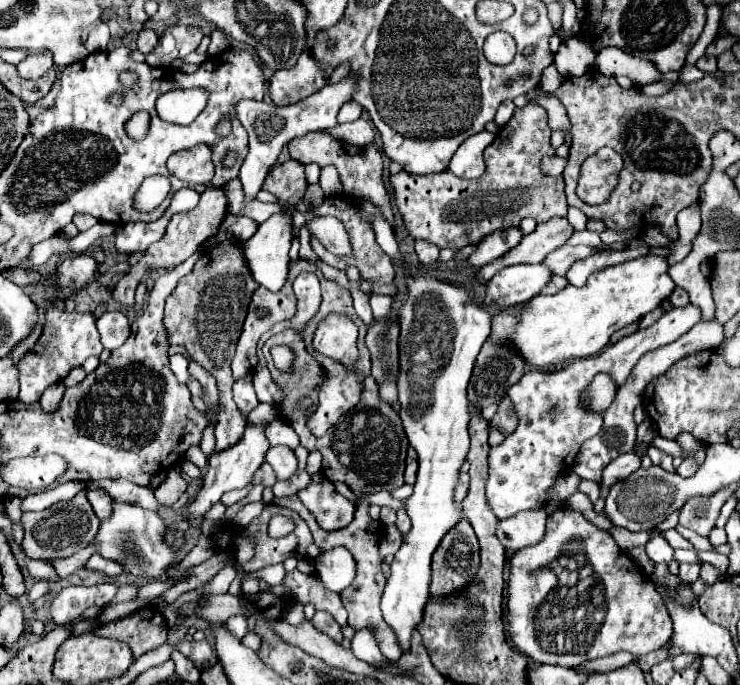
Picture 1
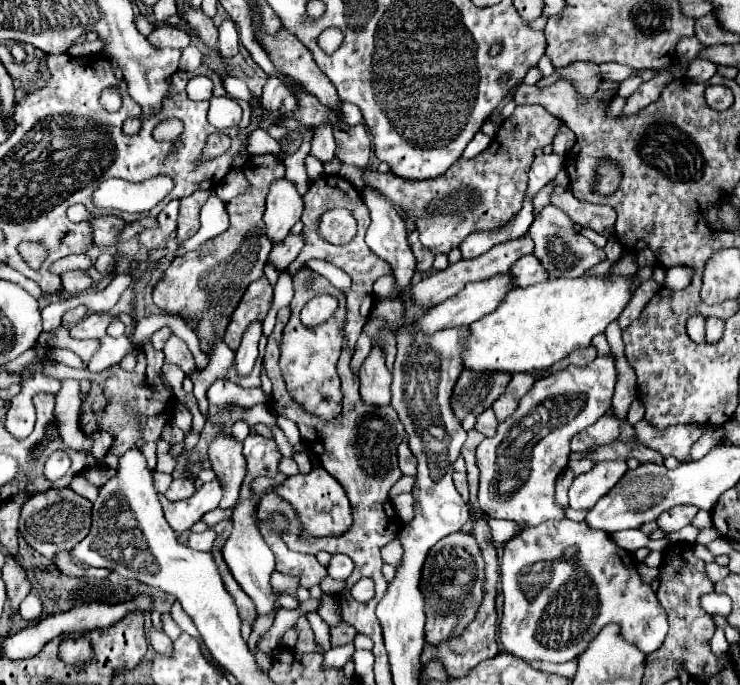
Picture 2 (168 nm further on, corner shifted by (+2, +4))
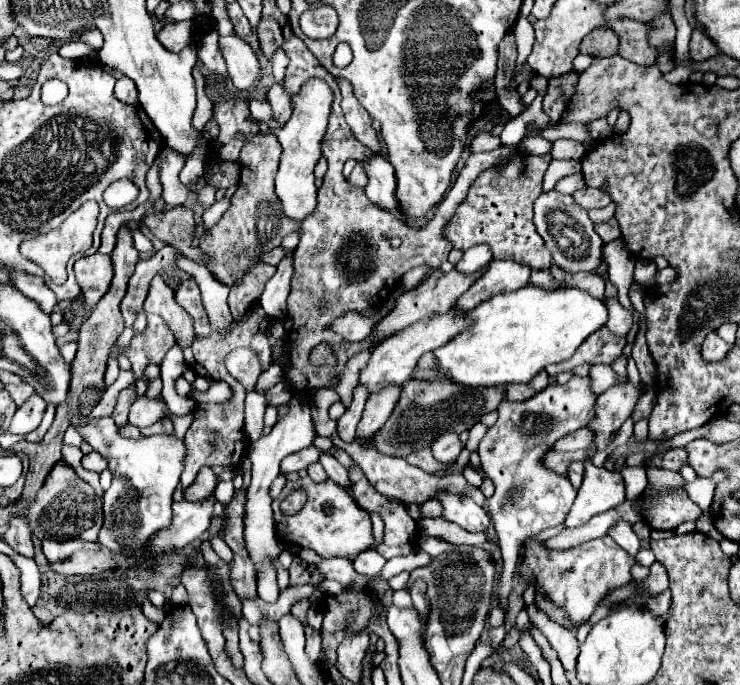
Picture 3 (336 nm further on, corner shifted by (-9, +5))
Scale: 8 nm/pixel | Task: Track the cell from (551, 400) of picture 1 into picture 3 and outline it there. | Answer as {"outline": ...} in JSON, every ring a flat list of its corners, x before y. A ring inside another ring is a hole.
{"outline":[[573,376,567,384,549,384,543,392,531,396,531,400,511,402,503,398,497,412,497,422,487,430,479,444,479,456,485,474,495,484,495,494,489,498,489,514,503,556,503,570,495,580,493,600,507,614,521,544,529,536,563,524,577,496,569,478,543,468,543,456,553,442,593,420,595,394,589,388,589,378]]}

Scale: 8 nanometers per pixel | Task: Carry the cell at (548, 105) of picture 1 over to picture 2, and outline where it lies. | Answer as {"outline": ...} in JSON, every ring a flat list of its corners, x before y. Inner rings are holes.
{"outline":[[562,123,560,129,558,129,558,133,556,133,556,137,554,137,554,143,552,143,554,153,558,153,558,155,566,155,568,149,572,149,574,141,576,141,574,133,572,133,572,131]]}

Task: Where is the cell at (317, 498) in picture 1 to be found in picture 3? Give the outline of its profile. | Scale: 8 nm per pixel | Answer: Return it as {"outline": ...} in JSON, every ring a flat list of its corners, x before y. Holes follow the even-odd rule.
{"outline":[[299,476,299,478,287,480,281,496,273,500,273,520,275,520,275,530,277,530,277,536,281,542,295,544,299,548,311,548,321,558,343,556,353,562,359,552,365,552,375,546,369,514,363,508,359,508,357,502,333,480,327,480,321,484,313,482,309,476],[295,488,307,490,307,504,295,516,283,516,279,510,279,504]]}

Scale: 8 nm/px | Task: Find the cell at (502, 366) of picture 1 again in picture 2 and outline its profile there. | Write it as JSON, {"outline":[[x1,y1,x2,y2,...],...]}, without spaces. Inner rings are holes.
{"outline":[[464,373,460,375,454,395,452,409,458,419,464,419,468,413,480,415,486,411,506,389,512,373]]}

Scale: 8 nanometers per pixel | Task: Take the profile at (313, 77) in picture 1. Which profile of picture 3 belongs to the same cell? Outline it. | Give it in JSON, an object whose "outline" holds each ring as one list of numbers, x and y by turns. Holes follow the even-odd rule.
{"outline":[[273,84,267,92,267,102,271,104,273,118,283,126,291,116,291,96,279,84]]}

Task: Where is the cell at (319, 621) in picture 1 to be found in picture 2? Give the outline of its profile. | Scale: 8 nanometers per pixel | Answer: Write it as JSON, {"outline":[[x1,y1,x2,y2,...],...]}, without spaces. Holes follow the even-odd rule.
{"outline":[[300,617,296,621,296,629,298,629,298,643,296,643,296,651,300,653,314,653,316,651,316,637,314,637,314,631,308,623,306,617]]}

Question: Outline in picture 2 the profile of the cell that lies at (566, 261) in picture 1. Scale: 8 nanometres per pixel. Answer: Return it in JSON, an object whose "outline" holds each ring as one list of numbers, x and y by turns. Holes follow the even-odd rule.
{"outline":[[524,255,520,261,516,261,516,265,512,265,510,273,516,277,518,285,534,285,534,283,542,283,544,279,548,279,548,273,542,265,542,261,536,255]]}

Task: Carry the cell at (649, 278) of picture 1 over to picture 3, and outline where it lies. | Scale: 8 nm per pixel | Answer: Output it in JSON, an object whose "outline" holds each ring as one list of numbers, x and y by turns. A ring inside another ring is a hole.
{"outline":[[523,286,515,292,499,294,491,300,485,300,465,316,471,320,471,326,465,332,459,332,459,336,449,340,441,348,433,350,437,372,459,386,507,386,525,384,545,366,563,362,573,356,579,344,607,322,607,306,577,288,543,290,535,286]]}

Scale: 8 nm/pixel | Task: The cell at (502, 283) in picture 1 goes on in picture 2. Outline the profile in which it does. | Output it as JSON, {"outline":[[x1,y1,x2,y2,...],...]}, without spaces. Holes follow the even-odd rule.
{"outline":[[500,273,496,277,490,277,490,279,484,279,484,281,476,281,476,283,468,283,464,287,464,291,460,291,458,295,446,299,444,303,438,303,434,305,426,315,422,315,414,325,412,329,420,329,422,333,434,333,438,329,448,329,448,327,460,327,460,325,470,325,474,323,476,319,492,313,500,301,504,301,504,297,516,289,516,281,512,277,512,273]]}

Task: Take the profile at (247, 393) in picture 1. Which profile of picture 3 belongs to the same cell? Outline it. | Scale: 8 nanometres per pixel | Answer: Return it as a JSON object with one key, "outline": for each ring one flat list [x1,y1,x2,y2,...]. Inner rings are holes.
{"outline":[[293,252,287,256,287,260,281,260,277,266,275,276,267,282,259,304,267,312,269,318,283,318,285,316,285,300,289,296,289,284,293,276]]}

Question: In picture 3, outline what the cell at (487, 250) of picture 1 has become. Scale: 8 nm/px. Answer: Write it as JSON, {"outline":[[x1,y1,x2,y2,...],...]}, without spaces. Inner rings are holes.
{"outline":[[479,244,479,246,475,246,475,248,465,250,465,254,463,254,463,258,457,262,455,270,463,272,463,274,473,274,473,272,485,268,489,262,491,262,491,252,485,248,485,244]]}

